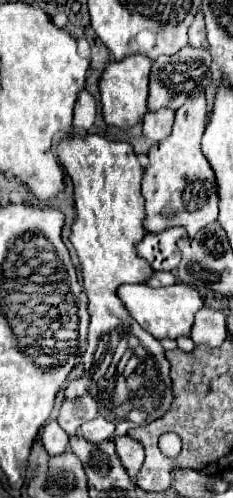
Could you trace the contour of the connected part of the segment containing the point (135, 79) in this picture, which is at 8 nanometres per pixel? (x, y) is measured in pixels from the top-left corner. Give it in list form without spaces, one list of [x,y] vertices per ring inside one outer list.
[[[131,54],[119,62],[113,60],[105,66],[99,78],[99,92],[101,92],[101,104],[103,104],[103,118],[107,124],[117,128],[131,128],[145,116],[149,70],[151,70],[151,60],[143,54]]]

